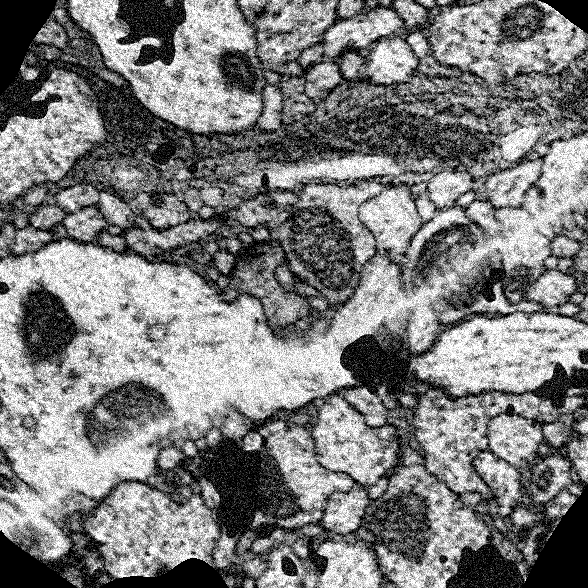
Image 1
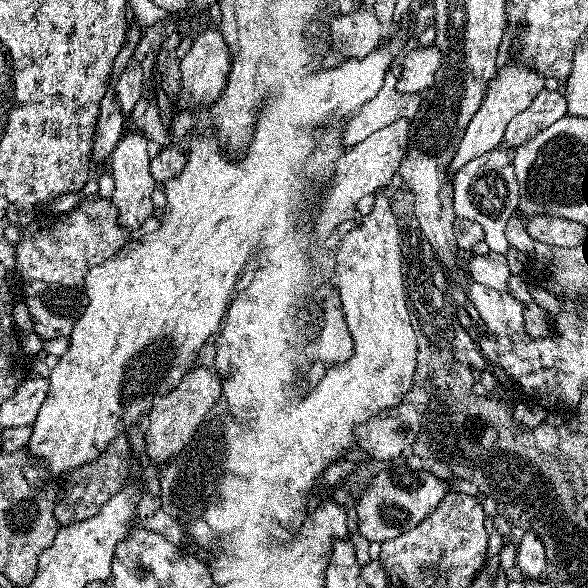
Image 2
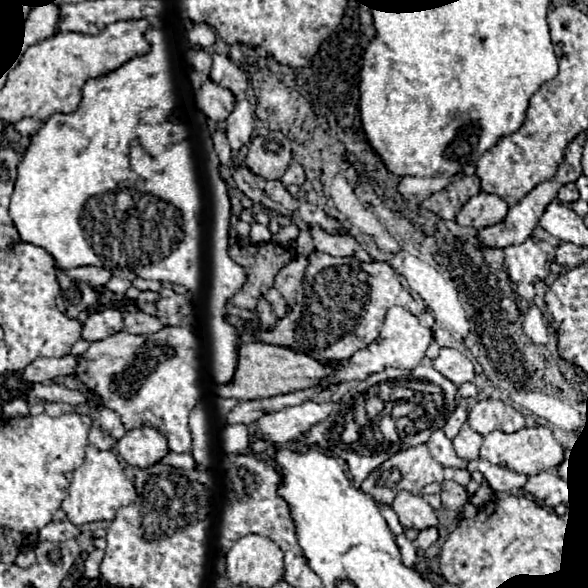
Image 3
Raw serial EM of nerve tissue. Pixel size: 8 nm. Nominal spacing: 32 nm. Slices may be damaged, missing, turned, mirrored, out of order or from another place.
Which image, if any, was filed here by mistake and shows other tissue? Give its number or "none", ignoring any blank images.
2

